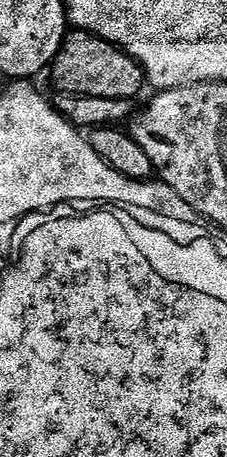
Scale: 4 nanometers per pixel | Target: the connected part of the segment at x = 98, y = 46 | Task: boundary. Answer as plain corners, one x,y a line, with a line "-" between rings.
75,28
63,39
49,75
55,81
55,90
60,94
77,96
106,96
109,100
118,98
138,99
145,87
145,75
138,62
125,51
92,34
90,29

